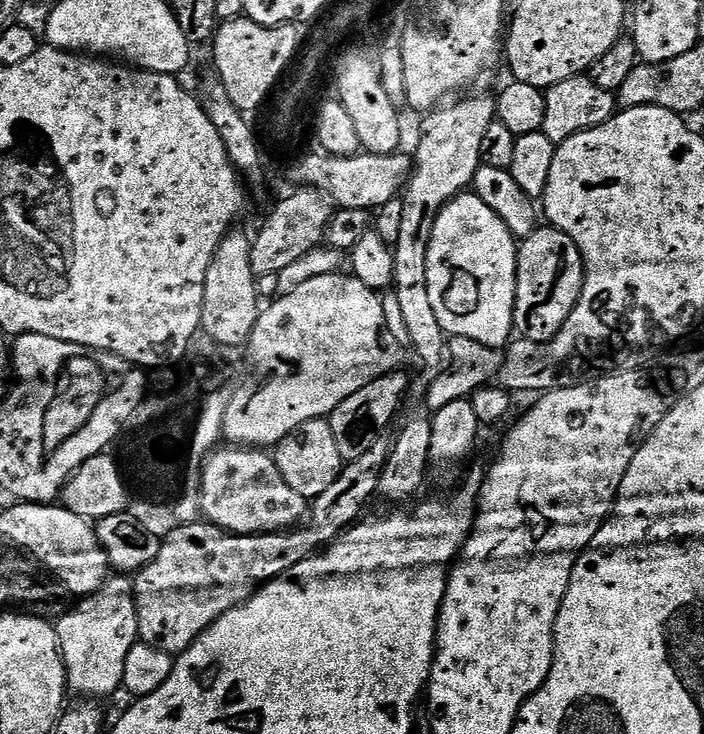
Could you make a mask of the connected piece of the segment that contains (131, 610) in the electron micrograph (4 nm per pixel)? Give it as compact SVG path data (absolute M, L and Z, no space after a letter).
M116 574L104 581L93 596L83 597L80 604L63 613L55 621L56 637L60 643L60 654L64 658L64 671L68 678L68 688L76 691L80 698L96 698L92 696L108 696L111 692L120 692L124 683L124 667L126 654L136 643L138 630L138 614L136 613L136 593L134 584L127 575Z

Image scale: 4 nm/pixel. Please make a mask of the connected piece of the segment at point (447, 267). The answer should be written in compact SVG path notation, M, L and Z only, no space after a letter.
M474 194L455 196L442 210L442 214L438 214L438 222L434 222L434 234L430 234L430 250L426 254L426 283L430 286L430 303L434 305L434 315L436 315L438 322L444 327L445 333L449 337L474 338L474 342L482 342L486 346L499 349L503 349L513 339L514 325L512 319L514 318L514 306L516 305L517 251L518 241L515 236L510 234L510 230L506 230L502 218L498 218L498 214L494 214L494 210L490 210L490 206L486 206L486 202L482 202L482 198L478 198Z

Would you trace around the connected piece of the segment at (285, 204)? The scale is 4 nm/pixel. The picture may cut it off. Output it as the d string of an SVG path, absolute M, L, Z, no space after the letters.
M296 190L293 196L288 196L272 213L268 216L268 224L264 224L260 228L260 233L254 236L252 240L252 253L250 254L250 266L255 276L262 277L271 272L280 273L290 266L292 262L302 258L303 255L310 254L316 248L321 247L325 243L328 226L333 219L334 212L330 207L329 201L325 199L321 193L315 190Z

